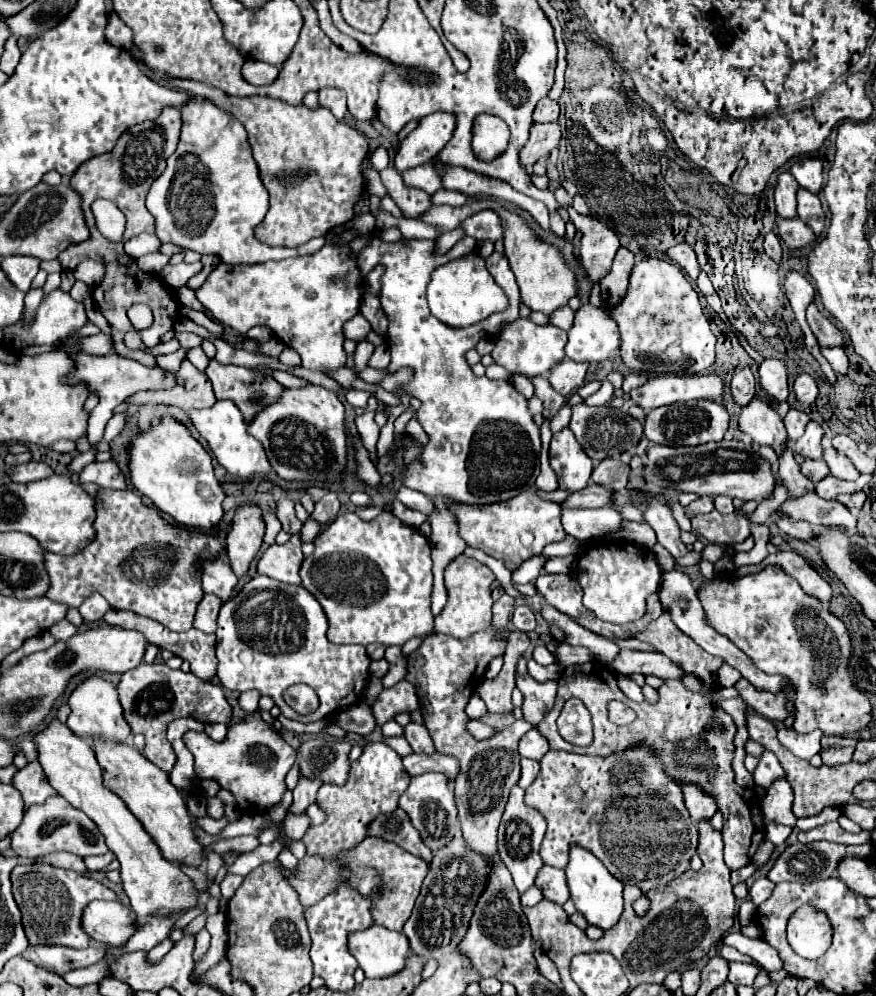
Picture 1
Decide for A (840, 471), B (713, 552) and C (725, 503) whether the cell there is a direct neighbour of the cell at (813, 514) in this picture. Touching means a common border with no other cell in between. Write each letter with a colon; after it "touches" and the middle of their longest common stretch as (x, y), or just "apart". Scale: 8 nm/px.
A: apart
B: apart
C: apart

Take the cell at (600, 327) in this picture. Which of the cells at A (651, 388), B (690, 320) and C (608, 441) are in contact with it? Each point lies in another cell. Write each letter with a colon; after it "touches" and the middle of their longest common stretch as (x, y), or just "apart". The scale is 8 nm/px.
A: apart
B: touches (618, 329)
C: apart

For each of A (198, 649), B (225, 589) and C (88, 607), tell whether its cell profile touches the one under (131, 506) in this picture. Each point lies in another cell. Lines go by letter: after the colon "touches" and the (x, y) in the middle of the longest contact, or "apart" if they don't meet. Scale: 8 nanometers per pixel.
A: touches (152, 619)
B: touches (201, 569)
C: touches (100, 595)

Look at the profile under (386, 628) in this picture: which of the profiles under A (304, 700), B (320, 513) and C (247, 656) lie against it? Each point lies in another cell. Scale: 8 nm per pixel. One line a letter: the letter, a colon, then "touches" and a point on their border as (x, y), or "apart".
A: apart
B: touches (333, 519)
C: touches (327, 621)

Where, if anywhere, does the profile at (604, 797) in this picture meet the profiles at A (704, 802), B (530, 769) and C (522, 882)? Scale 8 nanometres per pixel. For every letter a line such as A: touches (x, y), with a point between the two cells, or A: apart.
A: touches (686, 806)
B: touches (536, 775)
C: touches (545, 824)

